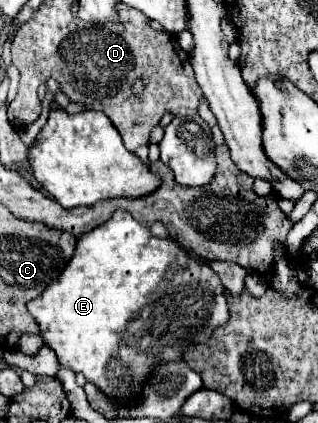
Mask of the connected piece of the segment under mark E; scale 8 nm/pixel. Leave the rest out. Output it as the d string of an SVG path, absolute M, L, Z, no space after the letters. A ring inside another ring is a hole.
M118 211L106 223L102 223L100 227L96 227L90 233L84 233L82 237L78 237L78 245L76 245L74 257L70 259L70 265L66 265L62 277L58 277L52 285L48 285L34 301L28 301L26 307L28 307L30 315L34 317L36 325L40 327L40 335L42 335L44 345L50 347L56 353L58 363L68 367L68 369L72 369L74 373L84 373L84 377L90 383L100 387L114 401L130 401L138 393L138 387L142 385L142 381L146 381L146 377L150 375L150 369L154 369L160 361L180 359L184 349L190 343L206 343L210 339L212 331L228 321L228 305L226 305L224 287L222 287L218 275L208 265L188 257L174 241L150 237L150 229L148 227L140 225L130 215L118 215Z

